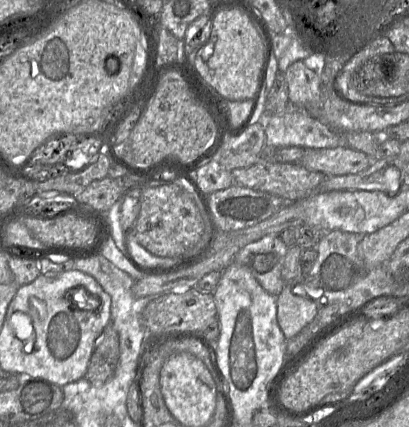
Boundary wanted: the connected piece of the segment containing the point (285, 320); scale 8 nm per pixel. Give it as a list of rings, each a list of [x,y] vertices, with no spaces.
[[[286,283],[276,299],[277,321],[287,340],[300,333],[317,315],[317,304],[306,295],[294,293]]]

